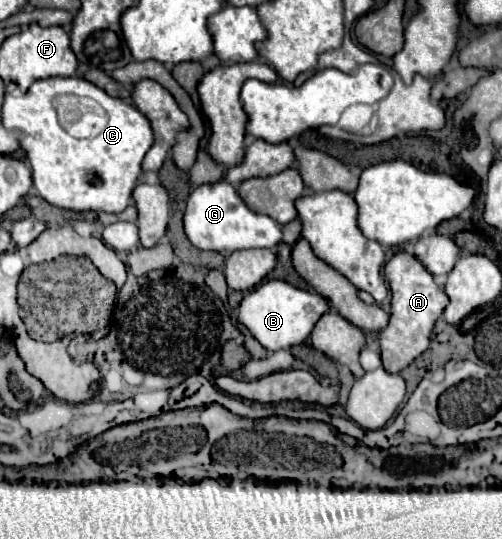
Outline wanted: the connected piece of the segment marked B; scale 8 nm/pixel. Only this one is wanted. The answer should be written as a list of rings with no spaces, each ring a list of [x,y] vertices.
[[[267,280],[263,284],[259,284],[257,288],[253,288],[241,300],[237,320],[249,328],[249,332],[255,336],[255,340],[267,352],[275,352],[275,350],[303,344],[309,338],[309,334],[311,334],[313,326],[317,324],[317,320],[321,318],[321,314],[325,314],[327,310],[329,310],[327,300],[323,296],[319,296],[317,292],[299,290],[283,280]]]

